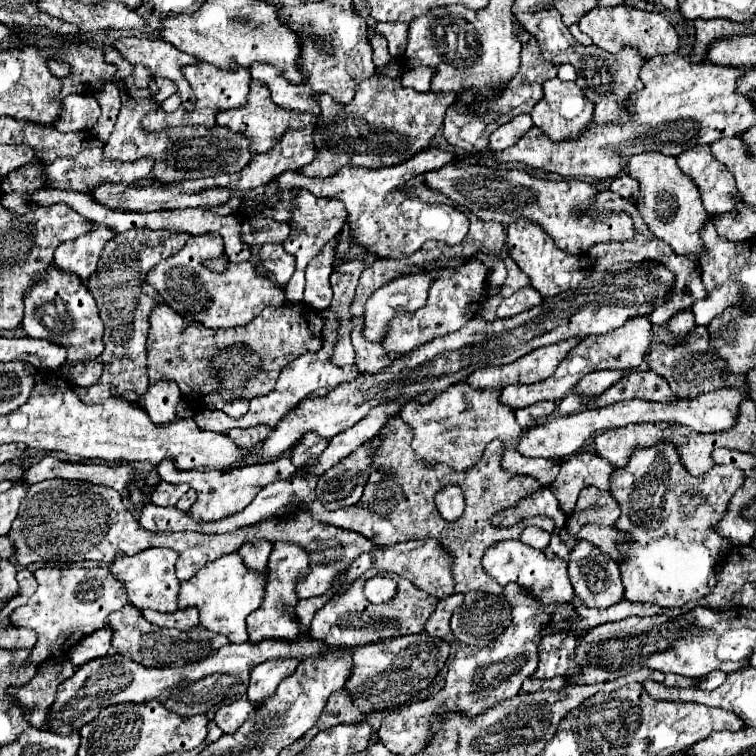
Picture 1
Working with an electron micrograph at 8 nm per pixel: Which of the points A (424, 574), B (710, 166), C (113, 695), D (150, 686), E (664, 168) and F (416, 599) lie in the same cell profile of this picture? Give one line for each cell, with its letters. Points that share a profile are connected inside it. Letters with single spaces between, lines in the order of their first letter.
A
B
C D
E
F

